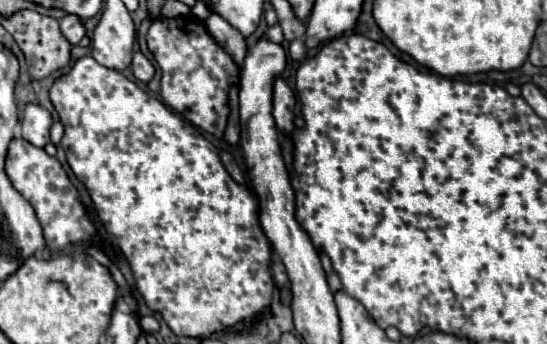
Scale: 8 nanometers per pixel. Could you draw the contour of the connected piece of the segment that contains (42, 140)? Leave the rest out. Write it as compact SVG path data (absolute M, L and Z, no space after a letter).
M27 103L23 109L23 139L29 141L35 147L45 147L49 143L49 129L51 129L51 113L37 105L37 103Z

